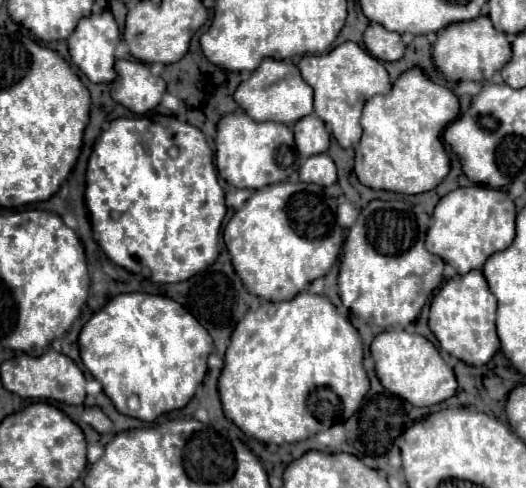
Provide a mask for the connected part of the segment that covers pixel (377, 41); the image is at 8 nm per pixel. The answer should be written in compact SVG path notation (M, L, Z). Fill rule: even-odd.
M370 23L364 33L366 49L380 61L398 61L405 52L400 33L384 29L380 23Z

